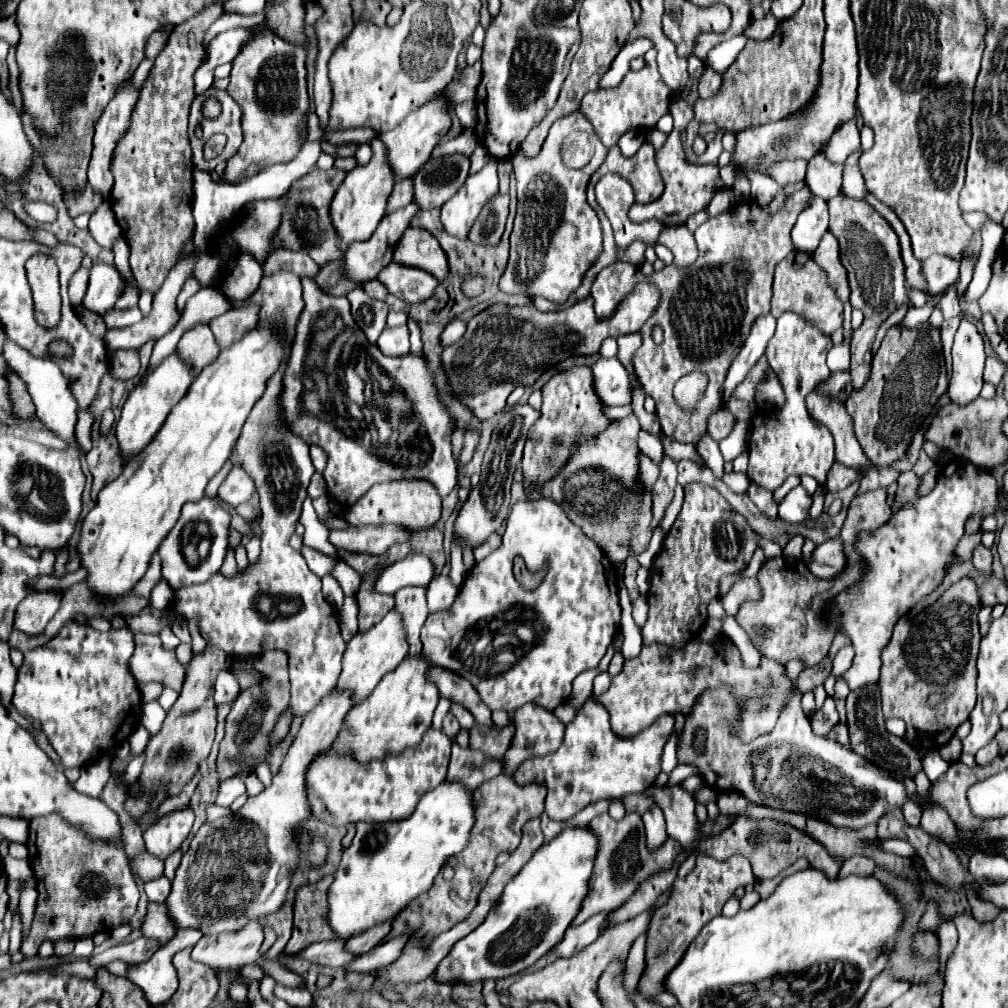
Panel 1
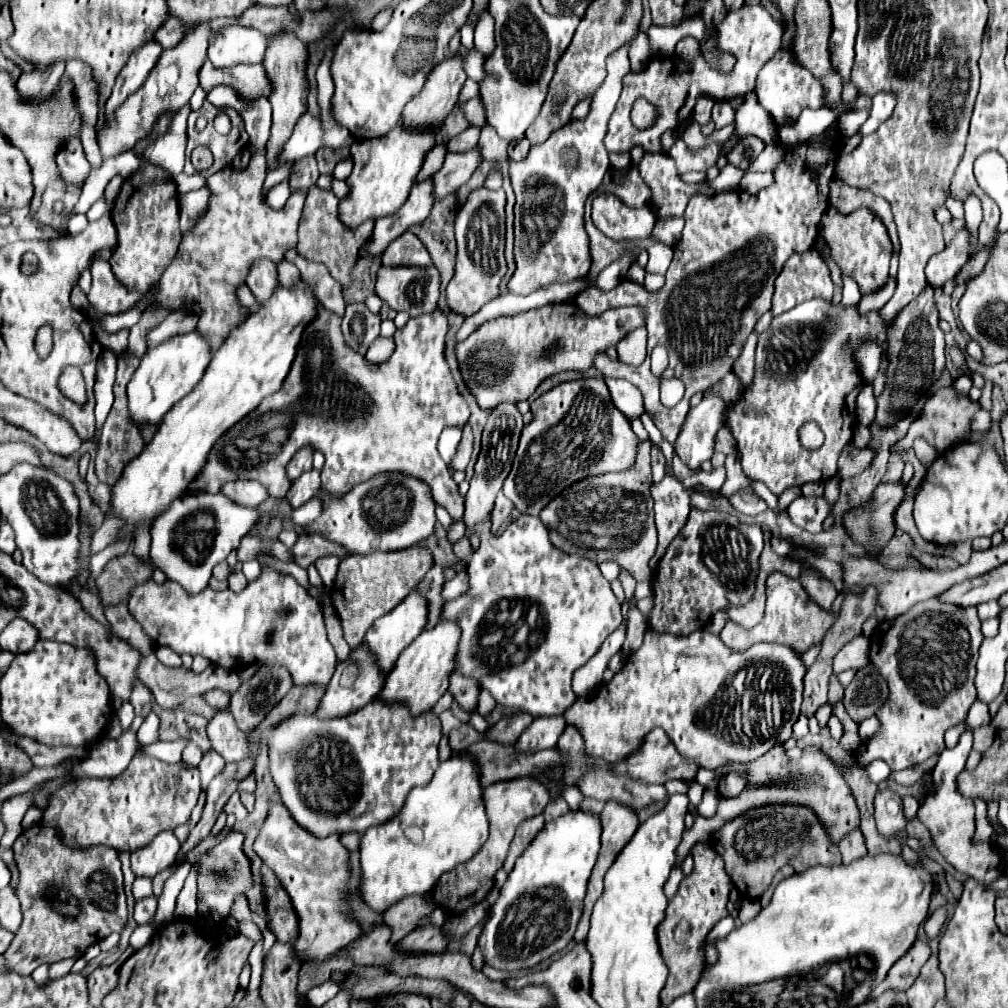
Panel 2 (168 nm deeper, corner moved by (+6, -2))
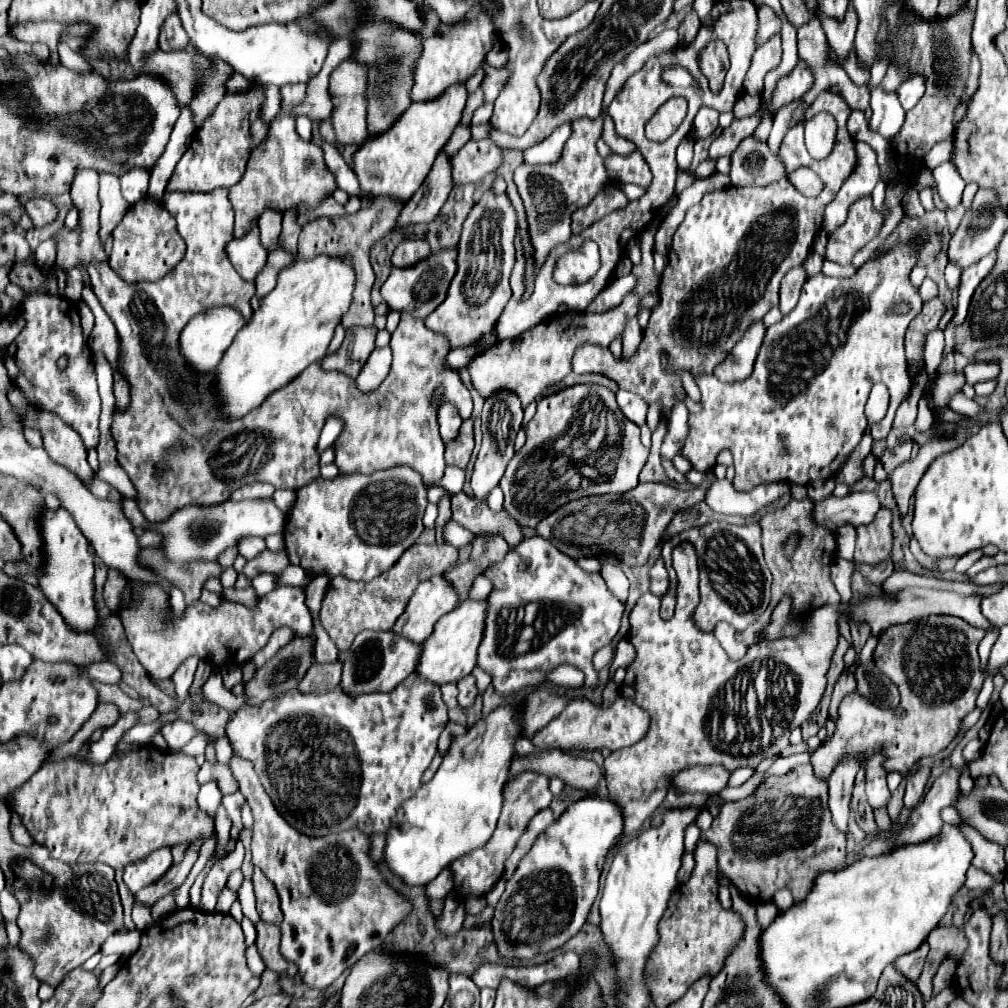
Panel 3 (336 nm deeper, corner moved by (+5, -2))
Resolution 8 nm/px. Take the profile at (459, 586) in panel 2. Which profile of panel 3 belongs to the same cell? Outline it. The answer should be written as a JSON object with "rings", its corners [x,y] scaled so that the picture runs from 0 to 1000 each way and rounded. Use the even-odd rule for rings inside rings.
{"rings":[[[475,571],[471,575],[467,587],[465,587],[465,593],[469,593],[469,595],[481,595],[487,589],[487,585],[489,585],[489,577],[483,571]]]}

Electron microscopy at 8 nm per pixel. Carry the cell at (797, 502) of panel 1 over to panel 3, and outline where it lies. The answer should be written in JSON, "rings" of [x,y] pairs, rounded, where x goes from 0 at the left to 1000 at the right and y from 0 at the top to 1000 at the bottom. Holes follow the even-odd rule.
{"rings":[[[842,488],[838,494],[822,492],[809,500],[809,516],[818,524],[830,526],[838,520],[850,524],[860,522],[868,516],[874,498],[866,488]]]}

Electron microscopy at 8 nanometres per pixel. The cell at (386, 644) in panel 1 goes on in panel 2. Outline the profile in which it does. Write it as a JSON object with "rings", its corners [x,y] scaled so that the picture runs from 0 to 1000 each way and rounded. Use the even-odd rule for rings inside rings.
{"rings":[[[407,587],[393,603],[389,603],[389,607],[385,607],[385,609],[379,611],[379,613],[375,613],[375,615],[367,621],[367,625],[365,625],[363,631],[361,631],[361,639],[363,639],[365,645],[371,649],[373,659],[375,659],[375,663],[377,663],[379,669],[387,667],[387,663],[389,663],[391,657],[395,655],[397,647],[419,627],[419,623],[421,623],[421,619],[423,619],[423,609],[425,609],[425,605],[423,605],[423,595],[421,595],[417,589]]]}

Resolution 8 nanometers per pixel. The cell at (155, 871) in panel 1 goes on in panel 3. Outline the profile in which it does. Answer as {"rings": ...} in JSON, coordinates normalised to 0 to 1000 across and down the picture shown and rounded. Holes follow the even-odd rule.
{"rings":[[[134,897],[134,901],[132,901],[132,915],[134,915],[134,921],[138,925],[142,925],[144,921],[148,921],[152,917],[150,901],[142,901],[140,897]]]}

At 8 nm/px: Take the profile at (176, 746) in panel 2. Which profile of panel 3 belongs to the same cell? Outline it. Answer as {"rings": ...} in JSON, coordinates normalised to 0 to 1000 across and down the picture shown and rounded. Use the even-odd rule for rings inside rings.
{"rings":[[[197,726],[184,742],[182,742],[182,746],[184,748],[189,748],[189,750],[199,750],[201,746],[203,746],[205,740],[205,728],[203,726]]]}

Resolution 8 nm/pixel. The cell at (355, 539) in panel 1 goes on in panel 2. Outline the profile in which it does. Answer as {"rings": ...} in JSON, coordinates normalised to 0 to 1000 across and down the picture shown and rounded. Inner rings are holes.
{"rings":[[[300,530],[294,538],[294,542],[290,544],[290,550],[294,554],[294,560],[298,560],[300,563],[306,563],[317,552],[333,550],[335,554],[343,554],[345,546],[339,540],[327,538],[325,534],[321,534],[317,530]]]}

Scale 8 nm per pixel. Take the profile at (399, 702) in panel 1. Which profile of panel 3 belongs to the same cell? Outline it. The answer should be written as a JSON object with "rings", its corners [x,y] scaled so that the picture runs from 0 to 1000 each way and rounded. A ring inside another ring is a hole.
{"rings":[[[459,595],[451,605],[439,611],[436,619],[432,619],[432,627],[426,631],[424,637],[420,637],[420,651],[414,663],[414,667],[422,675],[439,681],[443,677],[453,677],[455,673],[469,667],[473,659],[473,643],[481,627],[483,601],[483,595]]]}

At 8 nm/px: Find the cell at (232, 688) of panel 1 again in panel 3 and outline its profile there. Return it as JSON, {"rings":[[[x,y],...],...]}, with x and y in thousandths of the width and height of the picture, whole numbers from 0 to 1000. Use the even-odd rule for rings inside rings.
{"rings":[[[231,748],[227,762],[239,780],[237,782],[239,788],[245,792],[245,798],[251,804],[251,812],[253,812],[251,835],[249,835],[251,857],[257,859],[261,867],[271,875],[279,891],[281,915],[279,915],[277,944],[287,954],[295,956],[297,968],[305,978],[320,982],[328,978],[358,948],[362,948],[362,944],[368,944],[370,940],[378,938],[382,929],[404,911],[410,897],[382,875],[374,855],[368,851],[366,827],[358,823],[342,823],[334,827],[324,827],[322,831],[309,831],[297,827],[281,813],[281,810],[277,810],[269,792],[261,784],[253,764],[249,762],[249,756],[237,754],[237,750]]]}

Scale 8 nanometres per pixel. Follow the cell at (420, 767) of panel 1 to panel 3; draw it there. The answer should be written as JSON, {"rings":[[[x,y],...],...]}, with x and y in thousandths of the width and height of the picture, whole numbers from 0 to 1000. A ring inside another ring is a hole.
{"rings":[[[408,669],[388,687],[344,688],[338,681],[320,688],[301,688],[287,685],[259,700],[241,700],[229,708],[223,726],[229,742],[243,754],[251,756],[253,766],[269,790],[277,808],[295,823],[305,829],[324,829],[344,821],[356,821],[364,827],[384,827],[396,810],[398,798],[408,792],[416,780],[418,770],[434,746],[434,734],[439,726],[443,700],[438,692],[436,681]],[[428,690],[432,704],[424,704],[420,692]]]}

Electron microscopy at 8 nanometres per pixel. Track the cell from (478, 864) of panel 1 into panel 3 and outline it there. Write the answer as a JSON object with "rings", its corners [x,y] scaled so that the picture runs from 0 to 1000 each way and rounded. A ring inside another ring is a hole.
{"rings":[[[519,766],[515,770],[511,770],[509,774],[505,774],[503,782],[501,782],[501,796],[499,796],[499,806],[493,817],[491,827],[487,829],[487,833],[469,845],[463,845],[461,849],[457,849],[455,853],[451,853],[447,857],[447,863],[451,865],[451,885],[455,885],[457,891],[469,887],[469,889],[481,889],[497,871],[499,867],[499,859],[501,853],[505,851],[505,847],[509,845],[513,833],[517,831],[517,827],[523,823],[527,812],[537,804],[543,802],[547,798],[549,788],[545,786],[545,772],[533,766]]]}

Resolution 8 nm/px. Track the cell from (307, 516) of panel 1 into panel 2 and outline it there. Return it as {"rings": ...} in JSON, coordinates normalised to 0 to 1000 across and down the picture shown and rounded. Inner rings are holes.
{"rings":[[[323,552],[323,554],[315,554],[312,558],[312,562],[315,563],[321,579],[327,583],[331,579],[331,571],[333,571],[333,565],[335,565],[335,560],[337,560],[337,554],[335,552]]]}

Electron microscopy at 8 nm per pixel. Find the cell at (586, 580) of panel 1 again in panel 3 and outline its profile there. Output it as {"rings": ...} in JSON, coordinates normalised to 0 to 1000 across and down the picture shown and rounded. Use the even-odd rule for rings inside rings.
{"rings":[[[537,532],[521,534],[519,540],[507,544],[505,550],[495,560],[491,560],[491,563],[483,565],[483,571],[487,571],[487,575],[491,577],[491,583],[489,583],[487,591],[483,593],[483,597],[485,597],[483,629],[479,631],[479,639],[475,641],[473,661],[489,671],[489,681],[499,690],[509,688],[515,683],[541,677],[541,669],[545,665],[557,661],[557,659],[566,659],[566,661],[572,661],[572,663],[584,663],[588,649],[594,643],[602,641],[614,627],[616,613],[618,613],[618,607],[620,607],[620,599],[604,587],[596,569],[578,567],[570,560],[568,554],[555,548],[549,540],[545,540]],[[525,597],[533,597],[533,599],[535,597],[539,597],[539,599],[545,597],[545,599],[557,601],[559,605],[563,605],[563,617],[559,617],[557,623],[521,621],[519,619],[519,603]]]}

